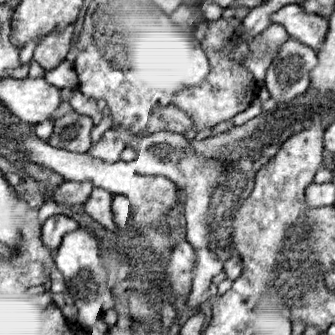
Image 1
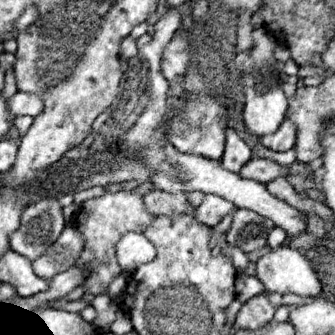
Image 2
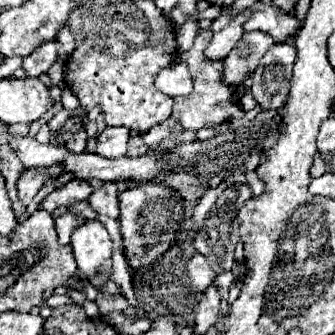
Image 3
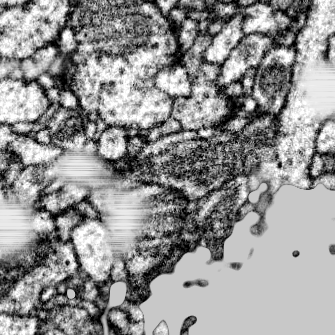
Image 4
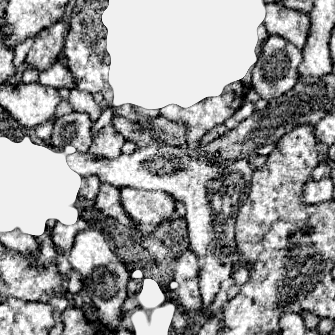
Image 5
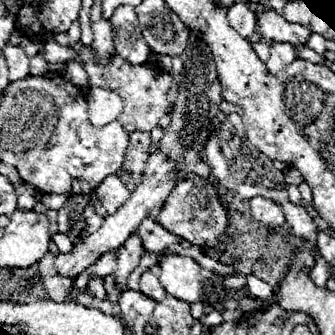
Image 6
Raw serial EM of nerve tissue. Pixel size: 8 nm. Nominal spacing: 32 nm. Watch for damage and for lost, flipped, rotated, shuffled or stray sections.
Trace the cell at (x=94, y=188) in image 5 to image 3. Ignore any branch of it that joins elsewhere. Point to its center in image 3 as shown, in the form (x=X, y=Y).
(x=74, y=191)

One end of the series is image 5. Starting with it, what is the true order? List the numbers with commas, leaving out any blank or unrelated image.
5, 1, 2, 6, 3, 4

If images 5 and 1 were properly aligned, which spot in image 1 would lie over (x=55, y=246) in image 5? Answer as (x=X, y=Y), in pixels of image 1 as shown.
(x=42, y=245)

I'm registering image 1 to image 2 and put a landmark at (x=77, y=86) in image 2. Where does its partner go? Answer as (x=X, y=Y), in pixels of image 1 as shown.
(x=275, y=220)

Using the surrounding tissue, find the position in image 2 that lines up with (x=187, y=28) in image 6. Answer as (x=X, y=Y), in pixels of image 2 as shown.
(x=31, y=202)

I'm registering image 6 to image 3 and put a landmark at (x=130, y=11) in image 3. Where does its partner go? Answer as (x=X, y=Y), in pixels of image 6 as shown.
(x=22, y=99)

